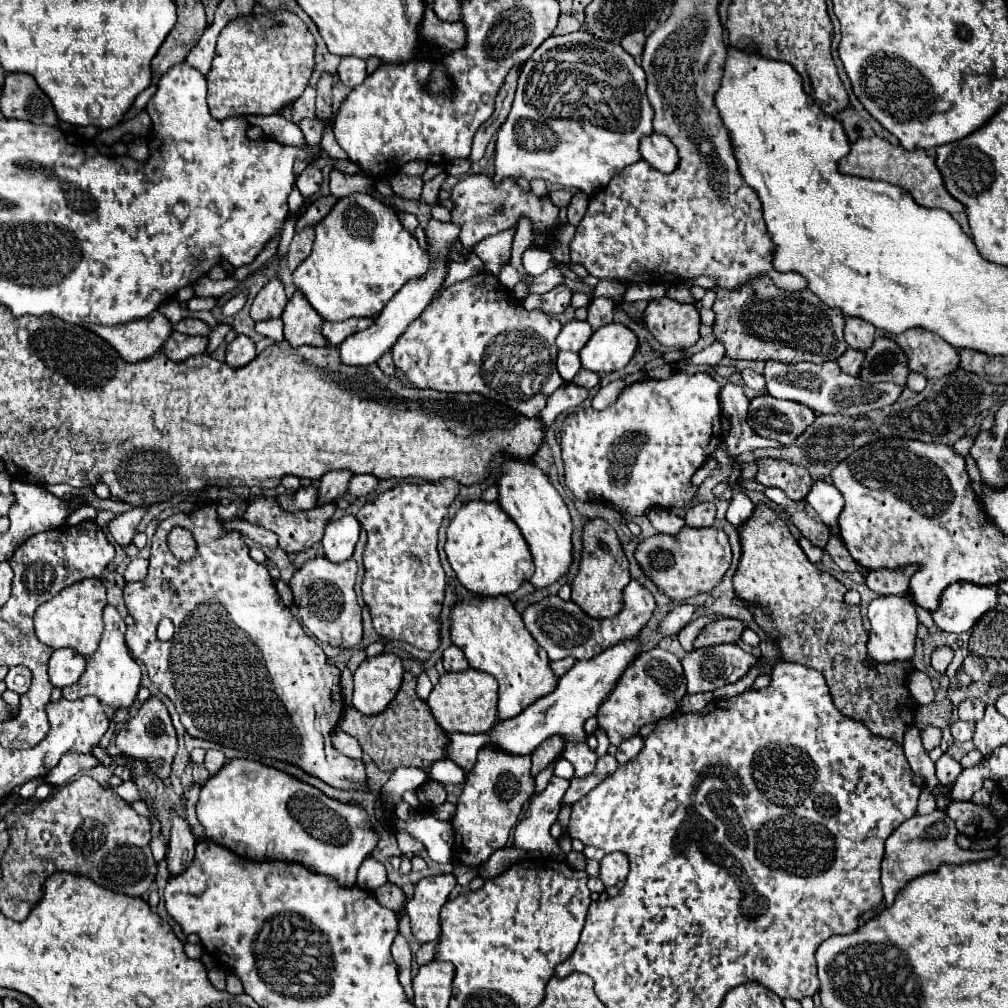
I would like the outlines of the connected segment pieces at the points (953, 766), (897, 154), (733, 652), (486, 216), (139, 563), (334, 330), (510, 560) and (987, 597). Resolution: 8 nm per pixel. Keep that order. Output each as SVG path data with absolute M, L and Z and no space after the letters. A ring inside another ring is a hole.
M942 754L940 760L936 762L936 776L938 776L938 782L940 784L954 784L954 780L958 778L958 774L962 772L962 766L960 762L956 762L952 756L948 754Z
M880 136L860 138L852 142L850 152L838 162L838 170L844 174L872 180L886 180L894 186L900 186L908 190L916 200L916 204L924 208L942 208L948 210L950 214L964 212L964 206L946 192L942 176L936 168L936 156L930 150L904 150L902 146L894 146L888 140L882 140Z
M716 644L698 648L682 658L688 692L712 692L740 680L756 658L744 652L738 644Z
M474 174L466 176L460 180L454 190L452 190L452 200L454 200L454 210L452 210L452 222L460 226L460 242L462 250L460 254L468 258L474 250L474 246L484 240L486 236L498 234L508 228L516 228L518 220L524 216L532 222L533 242L532 245L538 248L546 248L546 245L556 238L552 238L554 232L562 228L560 216L558 216L558 206L552 204L548 196L536 196L532 192L524 192L512 178L502 180L496 184L492 176L488 174Z
M142 558L133 559L124 572L126 582L140 581L145 578L148 570L148 560Z
M350 318L346 322L324 322L322 324L322 334L326 336L328 344L340 346L350 334L366 330L374 324L374 318Z
M472 500L464 504L448 524L444 550L460 584L478 596L506 596L516 592L534 572L532 556L520 528L496 500Z
M972 582L950 584L942 598L940 608L932 612L938 628L946 632L968 632L988 610L998 604L998 586L978 586Z

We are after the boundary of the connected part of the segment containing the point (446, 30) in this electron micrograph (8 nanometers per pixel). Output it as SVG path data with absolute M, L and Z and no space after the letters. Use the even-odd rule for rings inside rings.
M426 6L424 20L420 24L420 36L440 54L450 54L466 46L466 28L462 22L440 20L430 6Z

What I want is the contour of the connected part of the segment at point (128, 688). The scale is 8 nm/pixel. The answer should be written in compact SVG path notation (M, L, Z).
M106 606L104 608L104 622L106 622L106 632L102 634L100 638L100 644L98 644L98 650L86 660L86 672L82 678L86 678L88 674L96 674L96 672L104 672L106 674L106 688L84 688L82 682L78 682L76 686L72 688L62 688L62 694L64 698L68 700L78 700L78 698L84 698L88 694L94 694L96 698L100 698L100 702L108 704L108 706L114 706L114 708L120 708L120 706L132 706L132 702L136 700L136 694L138 694L138 688L140 688L140 666L134 662L134 658L128 654L128 648L124 644L124 632L126 632L126 624L122 620L122 616L118 614L118 610L114 606Z

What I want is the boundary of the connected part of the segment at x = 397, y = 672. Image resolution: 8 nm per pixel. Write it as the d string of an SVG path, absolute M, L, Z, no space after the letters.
M394 652L366 658L354 672L352 706L366 716L382 712L398 692L402 674L402 658Z

